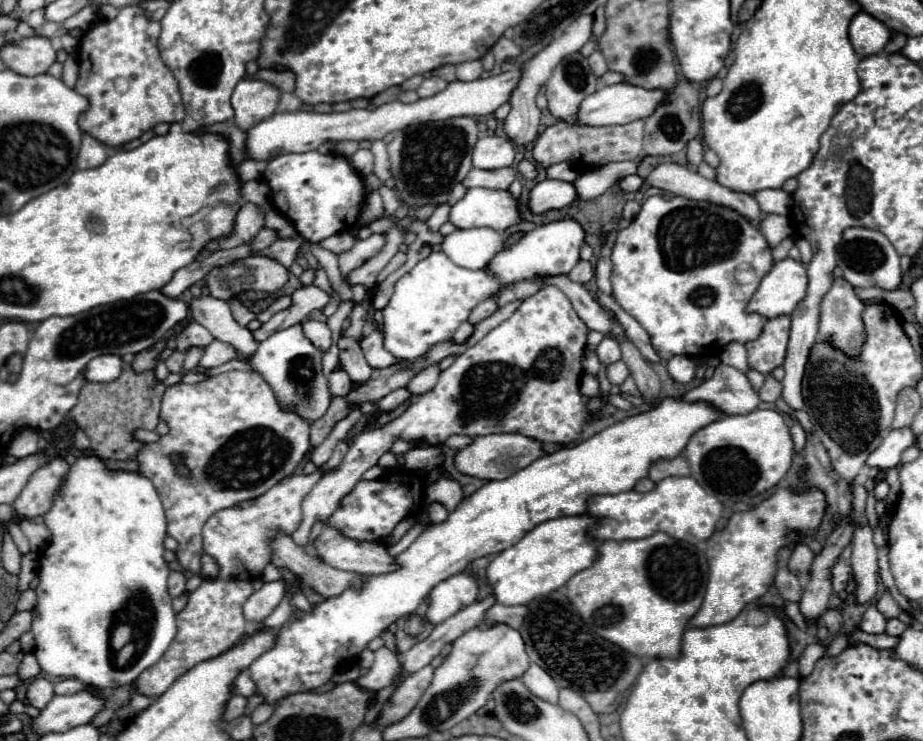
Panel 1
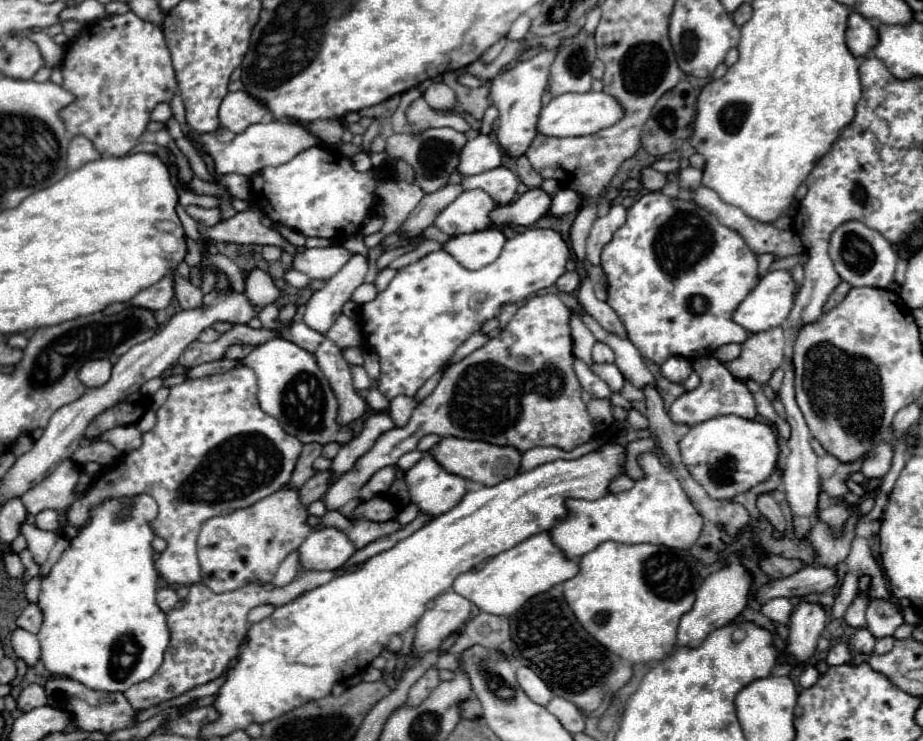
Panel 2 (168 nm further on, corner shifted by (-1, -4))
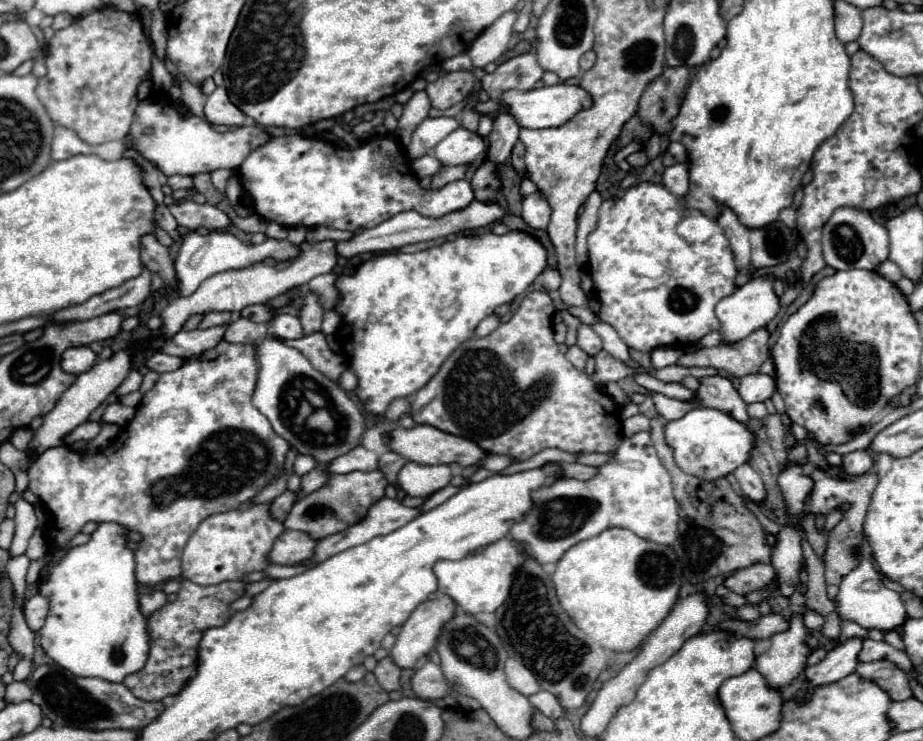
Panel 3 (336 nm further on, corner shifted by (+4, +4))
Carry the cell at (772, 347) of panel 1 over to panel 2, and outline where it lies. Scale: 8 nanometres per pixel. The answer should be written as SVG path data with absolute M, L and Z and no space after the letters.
M781 327L749 335L741 343L741 355L733 361L727 361L725 367L733 377L741 381L755 381L765 385L773 371L781 365L785 353L785 335Z

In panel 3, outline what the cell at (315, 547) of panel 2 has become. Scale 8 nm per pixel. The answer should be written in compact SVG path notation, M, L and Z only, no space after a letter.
M284 531L280 539L276 539L270 551L270 563L278 565L296 565L304 559L312 559L316 553L318 539L312 539L306 531Z

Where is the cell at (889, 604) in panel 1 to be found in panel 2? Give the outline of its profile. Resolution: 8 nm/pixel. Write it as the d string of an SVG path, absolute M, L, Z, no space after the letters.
M873 599L867 605L867 627L877 639L893 635L893 631L903 623L897 607L885 599Z

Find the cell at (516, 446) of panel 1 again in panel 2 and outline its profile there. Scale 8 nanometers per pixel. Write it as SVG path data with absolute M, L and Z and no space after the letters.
M443 437L433 449L429 449L429 455L433 455L433 459L437 459L445 471L483 485L497 485L509 477L515 477L521 461L521 453L513 447L497 447L485 441L469 441L457 437Z

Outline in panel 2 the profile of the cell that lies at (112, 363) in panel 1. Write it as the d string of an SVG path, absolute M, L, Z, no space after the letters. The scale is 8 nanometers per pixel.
M93 359L93 361L87 361L81 367L81 371L77 371L77 377L85 387L99 387L109 381L111 367L113 365L107 359Z

